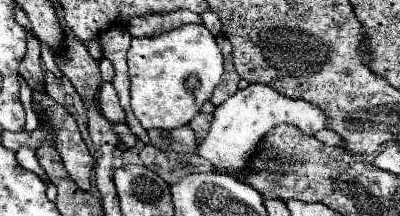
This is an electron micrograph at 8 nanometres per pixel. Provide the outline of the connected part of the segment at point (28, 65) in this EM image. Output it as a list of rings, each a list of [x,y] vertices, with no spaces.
[[[26,29],[26,33],[28,33],[28,53],[20,63],[20,75],[28,81],[32,89],[40,89],[40,85],[44,83],[44,71],[40,67],[40,41],[34,37],[30,29]]]

